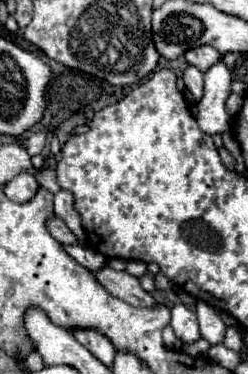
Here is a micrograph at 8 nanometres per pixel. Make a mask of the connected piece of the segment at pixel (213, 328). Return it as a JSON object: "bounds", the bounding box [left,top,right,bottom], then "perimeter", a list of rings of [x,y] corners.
{"bounds":[197,302,225,346],"perimeter":[[[197,302],[197,318],[201,328],[201,338],[205,338],[211,346],[217,346],[225,338],[225,322],[215,314],[215,310],[207,302]]]}

